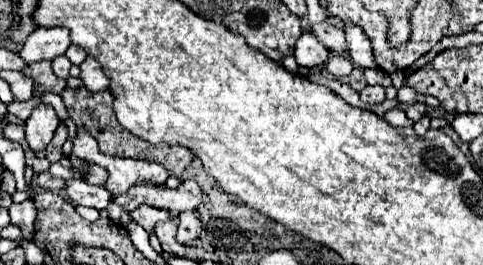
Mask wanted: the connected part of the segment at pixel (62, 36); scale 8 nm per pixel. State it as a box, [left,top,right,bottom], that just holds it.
[20,27,70,63]

